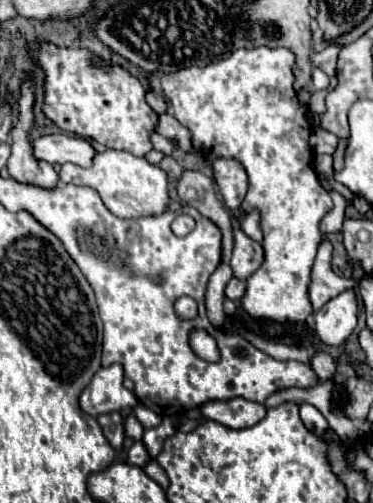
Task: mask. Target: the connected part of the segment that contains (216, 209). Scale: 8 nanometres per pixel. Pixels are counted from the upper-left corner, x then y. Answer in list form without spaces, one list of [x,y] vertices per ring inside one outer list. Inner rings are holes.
[[[184,171],[178,181],[178,195],[184,203],[196,207],[204,217],[212,219],[222,229],[222,261],[228,263],[234,245],[232,221],[222,199],[218,197],[214,179],[200,171]]]

